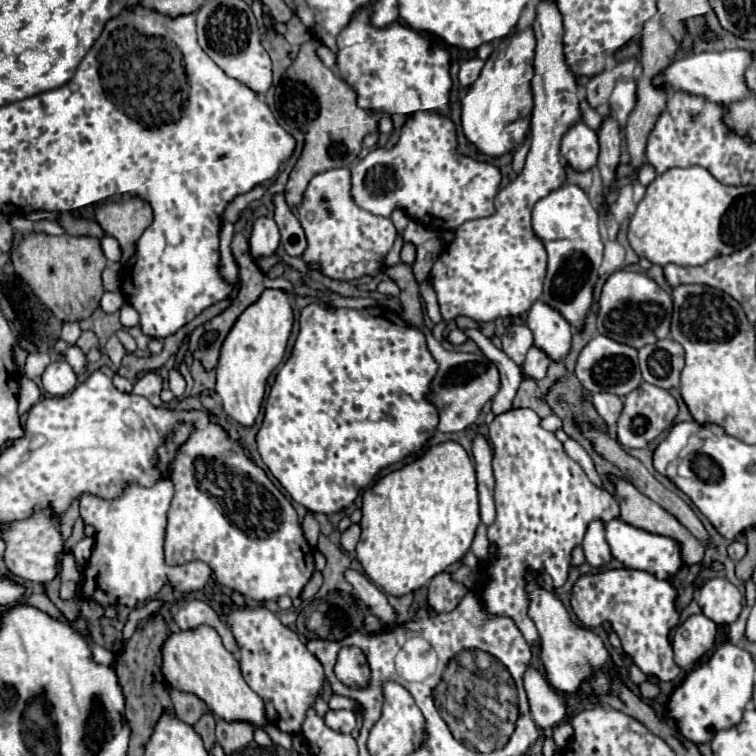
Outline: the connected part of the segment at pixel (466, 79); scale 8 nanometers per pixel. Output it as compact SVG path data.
M473 57L473 59L465 61L461 65L461 71L459 71L459 83L463 87L469 87L477 79L477 75L481 73L481 67L483 67L483 61L479 57Z

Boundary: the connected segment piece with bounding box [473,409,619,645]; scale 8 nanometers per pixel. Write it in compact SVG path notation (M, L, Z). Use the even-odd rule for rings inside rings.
M511 409L507 413L497 415L489 425L489 439L493 445L497 517L493 525L487 527L487 537L489 543L497 547L497 551L495 559L481 563L481 583L477 583L477 587L473 589L481 603L485 603L485 611L489 611L489 615L511 617L529 645L537 643L539 635L528 615L525 573L535 573L539 577L537 583L547 591L559 589L567 581L567 571L571 567L571 551L575 545L581 545L587 525L593 519L609 523L611 519L619 517L617 499L607 489L595 487L585 475L585 471L579 467L579 463L575 463L563 451L563 443L557 441L557 437L551 431L545 431L539 423L541 417L531 409Z

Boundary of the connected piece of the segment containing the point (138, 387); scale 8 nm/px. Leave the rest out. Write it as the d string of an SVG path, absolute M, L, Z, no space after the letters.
M147 371L135 385L133 385L133 393L135 395L143 395L147 397L155 407L161 407L161 399L159 393L163 389L163 377L157 371Z

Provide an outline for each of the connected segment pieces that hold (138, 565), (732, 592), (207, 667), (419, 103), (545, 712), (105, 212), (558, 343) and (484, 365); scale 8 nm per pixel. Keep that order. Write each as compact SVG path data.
M179 425L169 437L167 443L159 447L159 467L163 477L151 489L143 489L139 485L129 485L119 499L103 501L93 495L85 495L79 501L79 513L85 525L91 525L95 533L95 547L91 551L85 581L89 581L91 591L79 591L85 599L107 605L125 605L135 607L151 597L155 597L165 583L181 593L193 593L205 587L211 577L211 569L203 561L191 561L179 567L169 567L163 559L163 537L167 527L167 511L173 497L173 483L167 479L167 467L175 457L175 451L181 443L187 441L193 425Z
M713 577L699 589L697 603L701 611L717 625L729 625L739 617L743 597L733 583L723 577Z
M201 625L193 631L171 633L161 645L161 655L161 669L167 683L177 687L179 691L195 693L209 705L209 709L217 717L225 721L249 721L253 725L263 725L267 721L261 697L245 683L239 671L239 661L223 647L221 637L217 635L217 631L213 631L213 627Z
M357 11L353 23L343 27L337 35L337 69L345 83L357 93L357 105L377 113L413 115L415 111L437 111L449 115L449 51L433 47L429 39L403 23L389 27L373 27L367 17L369 11Z
M531 667L527 669L523 681L525 681L527 699L529 699L529 709L531 709L531 715L537 727L549 729L549 727L559 725L565 717L567 699L561 693L553 691L547 685L545 677Z
M133 197L125 203L103 203L97 209L95 219L107 235L115 237L121 243L121 263L127 263L135 253L137 239L143 235L149 223L153 223L153 211L145 199Z
M541 299L533 303L527 315L527 327L535 335L535 345L543 349L551 359L563 359L571 347L571 325L559 313L553 311Z
M422 327L421 331L426 337L427 347L429 347L433 359L439 363L437 375L433 377L433 383L429 387L429 401L437 407L437 413L439 413L437 431L441 431L441 433L463 431L479 417L483 405L489 399L493 399L493 395L499 391L499 373L497 373L495 365L489 359L485 359L483 355L447 351L439 341L435 341L427 327Z

